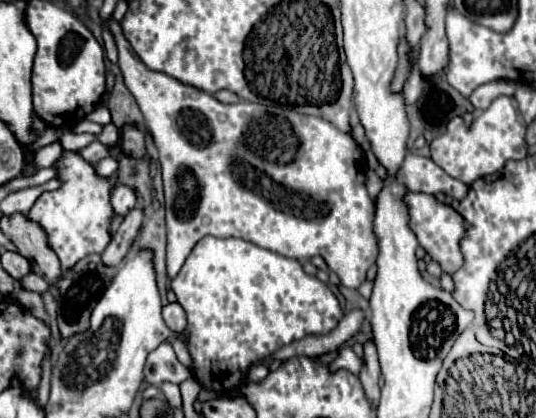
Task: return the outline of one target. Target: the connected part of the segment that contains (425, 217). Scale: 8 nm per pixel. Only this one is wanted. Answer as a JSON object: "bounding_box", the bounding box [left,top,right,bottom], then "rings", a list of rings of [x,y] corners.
{"bounding_box":[407,192,465,274],"rings":[[[409,192],[407,194],[407,206],[409,206],[409,214],[411,214],[409,226],[417,234],[419,244],[425,248],[425,252],[433,260],[437,260],[441,264],[443,272],[453,274],[463,264],[463,256],[459,250],[459,238],[463,236],[463,230],[465,230],[463,218],[459,218],[459,214],[455,214],[455,210],[451,206],[437,202],[435,196],[421,194],[421,192]]]}

